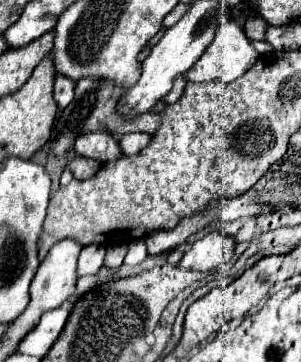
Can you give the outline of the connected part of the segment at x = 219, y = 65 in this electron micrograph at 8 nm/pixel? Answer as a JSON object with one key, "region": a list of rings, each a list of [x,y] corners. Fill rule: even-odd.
{"region":[[[221,16],[221,26],[217,28],[215,38],[203,52],[203,56],[187,70],[187,80],[191,82],[203,82],[203,80],[223,80],[223,82],[233,82],[239,78],[243,72],[247,72],[259,58],[259,52],[247,42],[247,36],[243,30],[231,20],[231,16]]]}

